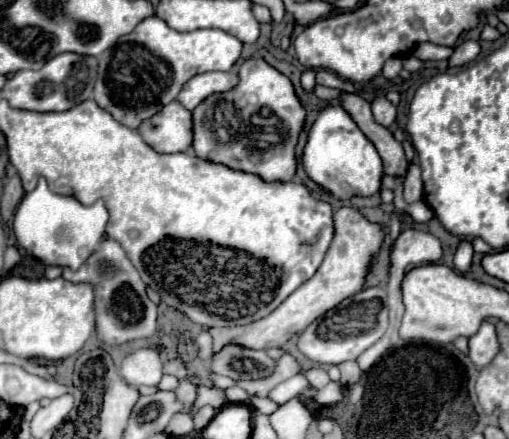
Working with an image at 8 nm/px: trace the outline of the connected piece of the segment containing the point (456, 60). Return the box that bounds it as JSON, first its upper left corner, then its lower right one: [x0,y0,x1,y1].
[449,40,481,66]

